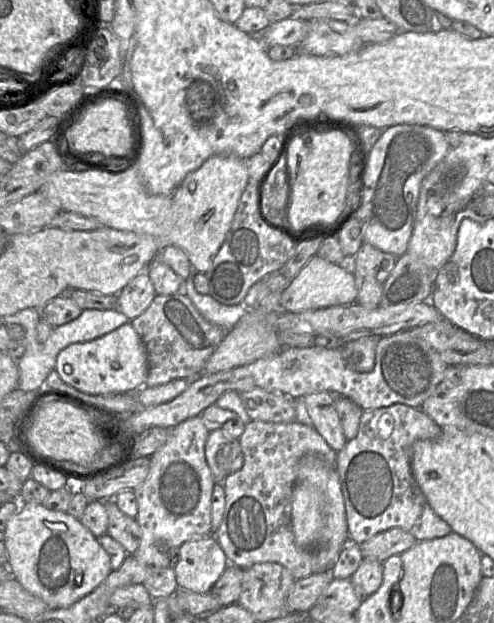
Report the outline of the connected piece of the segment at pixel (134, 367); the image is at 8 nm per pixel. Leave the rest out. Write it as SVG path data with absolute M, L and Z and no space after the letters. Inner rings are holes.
M130 322L92 341L62 349L55 370L75 389L92 395L133 393L145 386L148 358L145 345Z

